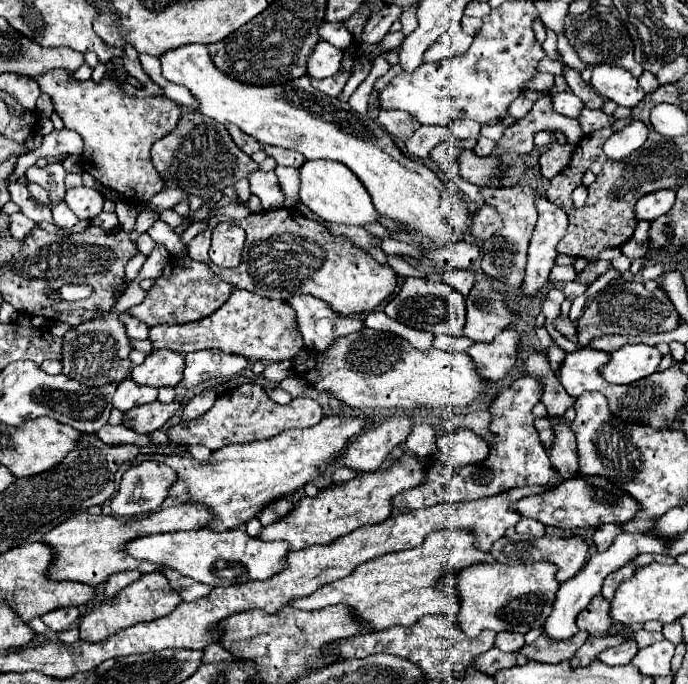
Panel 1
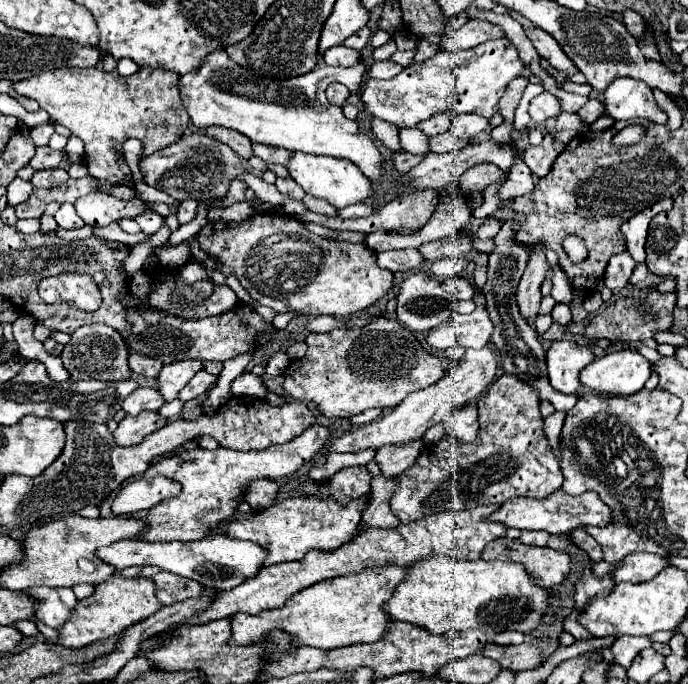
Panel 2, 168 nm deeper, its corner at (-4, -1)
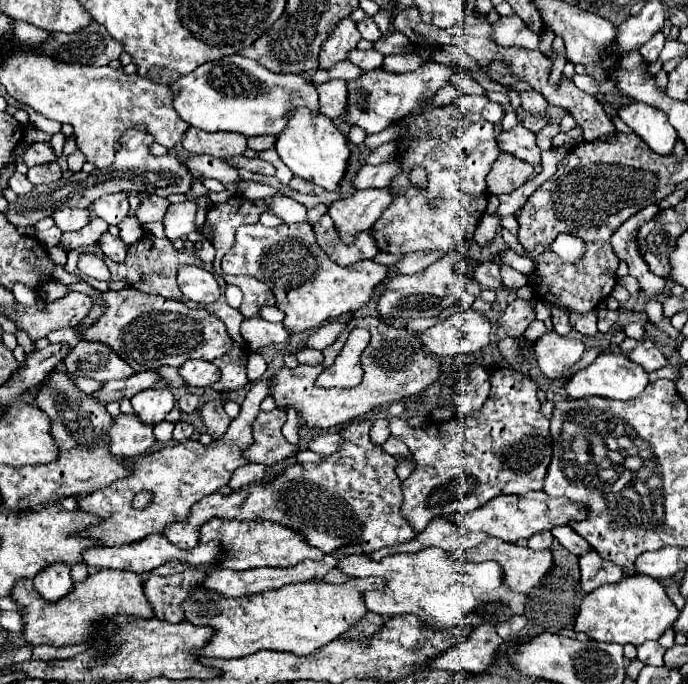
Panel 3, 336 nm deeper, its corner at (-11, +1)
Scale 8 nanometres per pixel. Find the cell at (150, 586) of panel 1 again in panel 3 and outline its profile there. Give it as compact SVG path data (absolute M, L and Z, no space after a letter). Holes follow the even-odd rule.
M96 570L82 582L74 584L72 594L68 598L60 598L60 602L44 602L38 594L36 588L32 586L32 580L20 580L12 592L12 600L22 606L22 636L28 644L50 644L50 646L70 646L70 644L82 644L90 638L90 634L96 630L96 626L104 620L110 620L116 614L130 614L138 618L152 618L152 606L148 604L144 590L142 590L142 576L132 574L132 572L122 572L122 570Z

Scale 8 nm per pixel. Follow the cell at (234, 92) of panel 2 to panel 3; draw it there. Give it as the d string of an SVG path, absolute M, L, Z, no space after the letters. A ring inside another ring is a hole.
M232 54L198 66L192 74L170 84L172 106L184 122L206 132L226 130L244 136L278 136L294 108L308 106L318 110L318 92L302 74L270 72L258 62Z

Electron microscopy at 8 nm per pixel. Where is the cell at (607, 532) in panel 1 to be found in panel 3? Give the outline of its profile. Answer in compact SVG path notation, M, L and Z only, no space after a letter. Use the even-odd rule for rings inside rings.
M556 526L550 532L572 554L578 554L580 556L580 554L586 554L588 550L592 550L592 546L582 536L578 536L570 526Z

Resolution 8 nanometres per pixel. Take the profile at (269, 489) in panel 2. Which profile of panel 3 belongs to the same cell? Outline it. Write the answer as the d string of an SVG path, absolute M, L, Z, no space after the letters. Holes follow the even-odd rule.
M244 464L244 466L240 466L240 470L236 470L236 474L232 474L228 486L232 490L238 490L244 484L264 480L266 476L268 476L268 466L262 466L262 464Z

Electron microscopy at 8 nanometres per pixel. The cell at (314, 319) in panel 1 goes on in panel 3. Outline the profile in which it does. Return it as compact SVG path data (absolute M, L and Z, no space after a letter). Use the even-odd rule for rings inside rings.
M262 306L258 310L258 316L264 318L264 320L268 320L268 322L282 322L284 320L284 314L276 306Z

